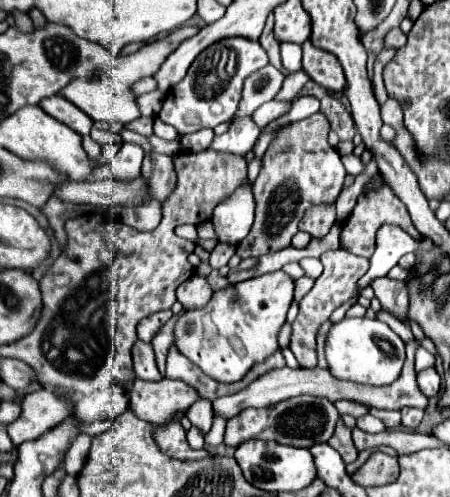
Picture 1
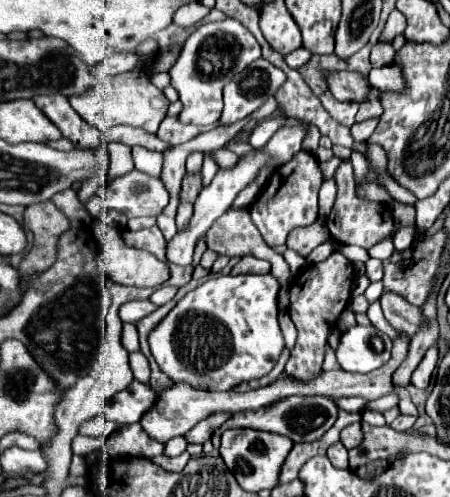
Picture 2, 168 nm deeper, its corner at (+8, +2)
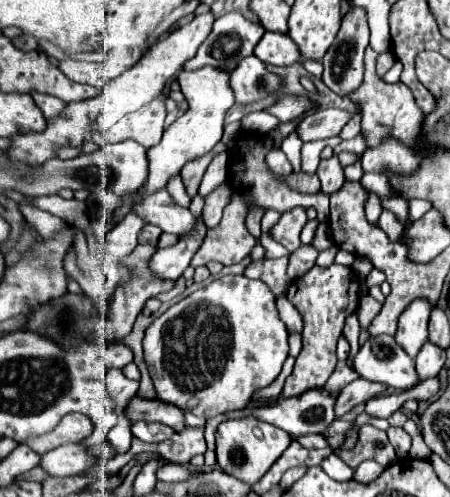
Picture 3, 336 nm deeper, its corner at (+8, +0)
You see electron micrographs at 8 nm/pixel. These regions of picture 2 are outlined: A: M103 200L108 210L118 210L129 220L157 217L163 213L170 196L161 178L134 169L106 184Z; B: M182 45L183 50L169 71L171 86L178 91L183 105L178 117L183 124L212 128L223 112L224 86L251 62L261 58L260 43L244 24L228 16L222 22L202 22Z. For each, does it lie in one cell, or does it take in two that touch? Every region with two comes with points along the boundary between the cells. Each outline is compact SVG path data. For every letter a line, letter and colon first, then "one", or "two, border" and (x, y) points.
A: one
B: one

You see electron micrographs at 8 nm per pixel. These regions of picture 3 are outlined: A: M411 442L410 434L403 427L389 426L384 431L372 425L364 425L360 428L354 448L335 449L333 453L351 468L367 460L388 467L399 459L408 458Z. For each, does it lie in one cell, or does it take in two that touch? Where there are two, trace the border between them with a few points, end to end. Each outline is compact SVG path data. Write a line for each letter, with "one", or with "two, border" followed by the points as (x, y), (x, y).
A: two, border (386, 431), (388, 440), (394, 448), (398, 459)

